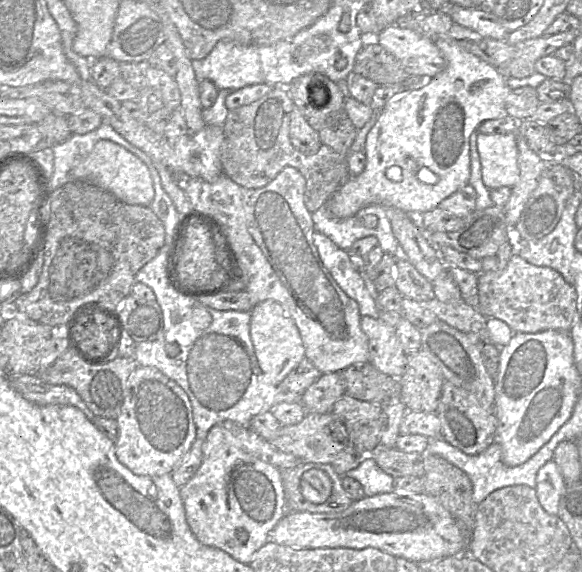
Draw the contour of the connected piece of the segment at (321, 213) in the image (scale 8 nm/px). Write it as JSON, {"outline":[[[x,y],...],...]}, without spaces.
{"outline":[[[326,202],[312,213],[312,220],[315,230],[329,237],[341,249],[349,250],[358,239],[375,236],[384,253],[400,255],[398,240],[383,205],[367,205],[352,217],[338,218],[328,210]]]}

